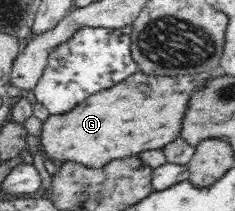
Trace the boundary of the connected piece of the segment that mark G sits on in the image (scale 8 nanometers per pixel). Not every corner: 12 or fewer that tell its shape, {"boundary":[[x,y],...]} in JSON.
{"boundary":[[138,70],[42,122],[52,162],[104,168],[180,137],[214,72]]}

